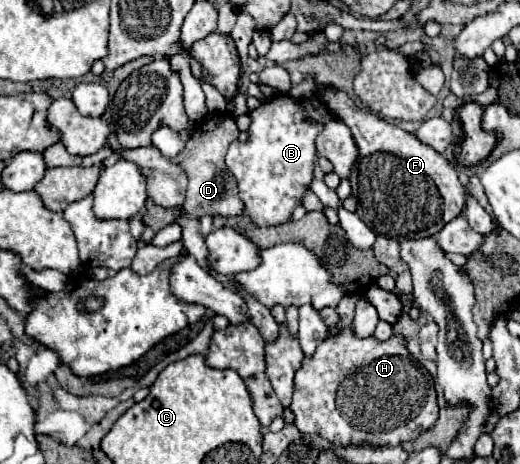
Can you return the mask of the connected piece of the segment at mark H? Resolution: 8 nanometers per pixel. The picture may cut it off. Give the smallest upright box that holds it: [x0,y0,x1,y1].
[290,329,438,447]

